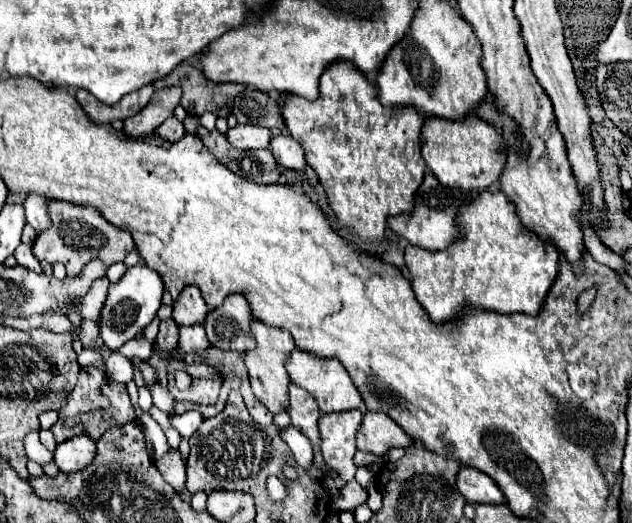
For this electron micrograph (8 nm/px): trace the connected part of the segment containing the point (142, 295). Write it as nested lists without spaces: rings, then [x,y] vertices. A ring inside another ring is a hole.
[[[147,266],[129,268],[123,274],[123,278],[109,288],[109,296],[103,308],[103,318],[99,324],[105,346],[111,350],[119,350],[127,340],[135,338],[135,334],[155,318],[161,306],[161,296],[163,296],[163,280],[155,270]]]

